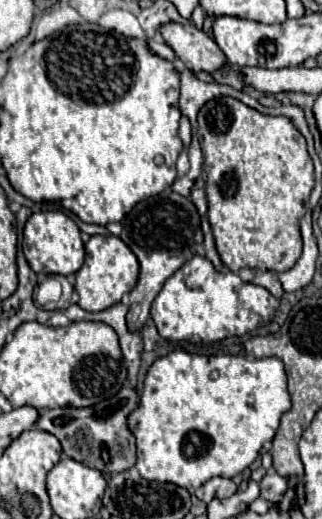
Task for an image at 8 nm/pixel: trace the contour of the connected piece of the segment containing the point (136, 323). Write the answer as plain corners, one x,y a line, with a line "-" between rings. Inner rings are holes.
164,190
158,196
142,200
132,208
130,214
122,220
122,234
120,240
136,254
140,262
140,276
138,284
130,292
130,312
128,312
128,326
130,330
140,330
146,324
150,314
150,304
162,290
162,284
182,266
186,264
196,248
202,244
202,228
200,216
196,206
190,198
180,196
172,190

